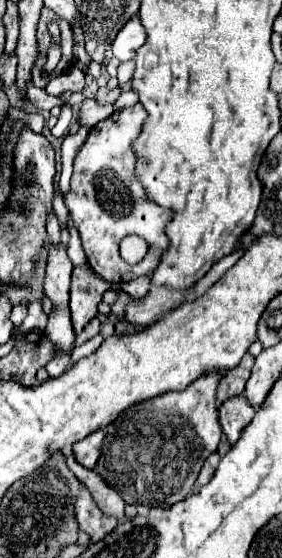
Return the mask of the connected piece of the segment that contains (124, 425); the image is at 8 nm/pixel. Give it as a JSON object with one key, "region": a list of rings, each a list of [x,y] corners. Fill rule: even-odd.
{"region":[[[220,372],[206,374],[182,392],[166,392],[130,406],[106,428],[96,470],[126,504],[172,506],[192,492],[204,460],[218,448],[222,436],[216,404],[218,378]]]}

